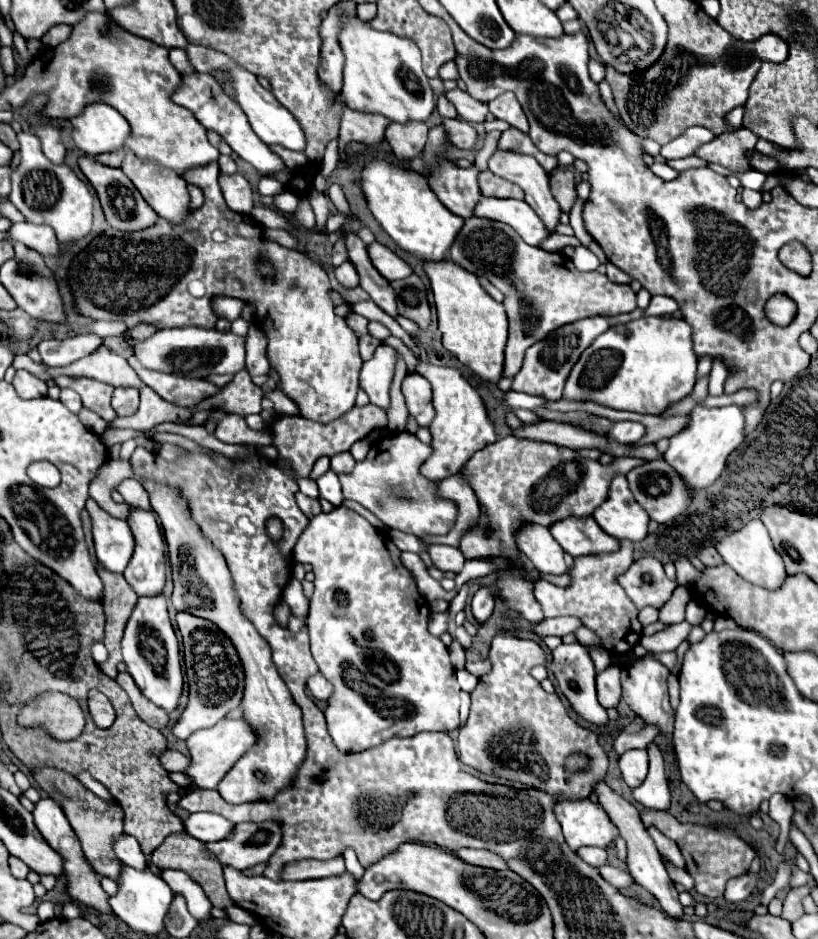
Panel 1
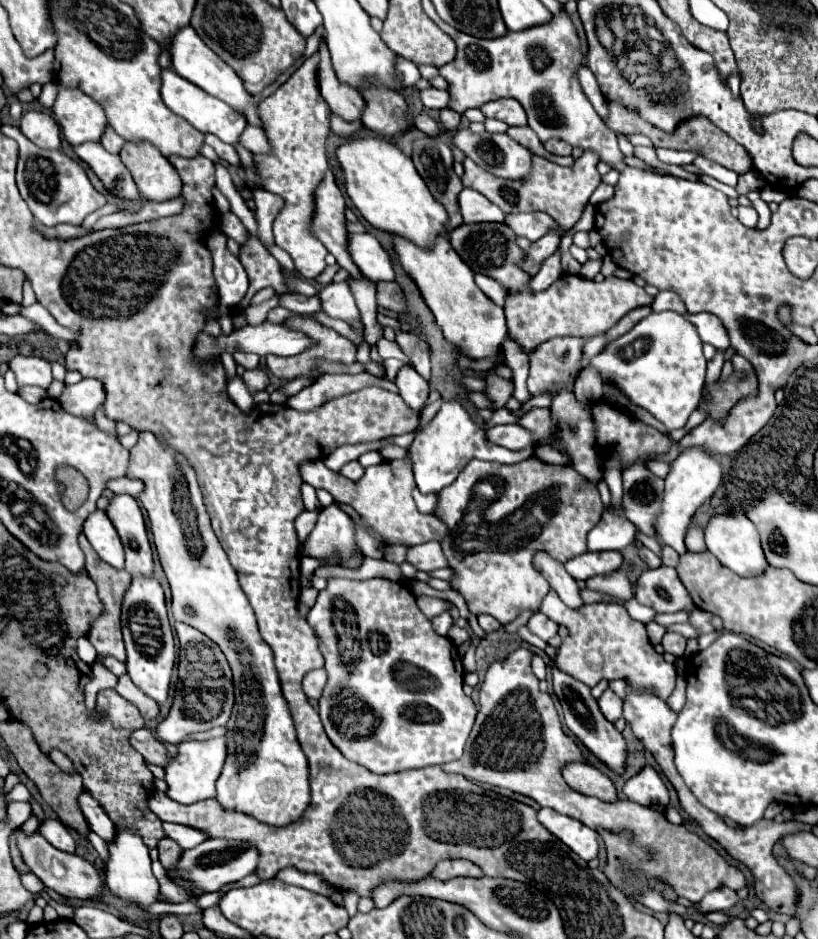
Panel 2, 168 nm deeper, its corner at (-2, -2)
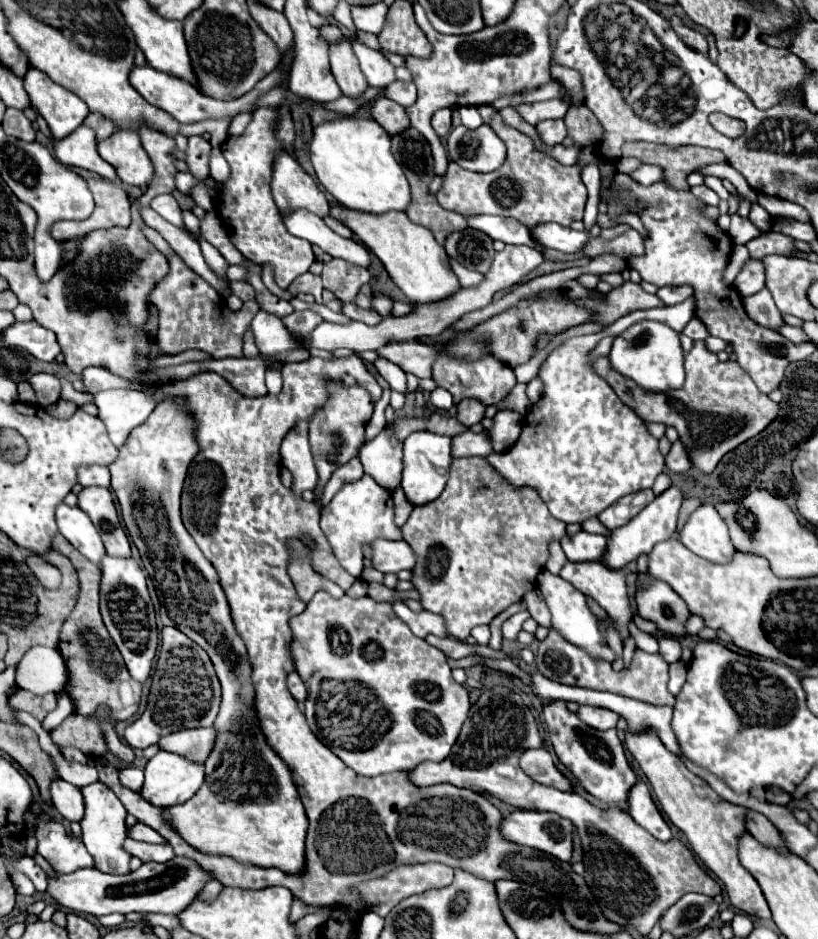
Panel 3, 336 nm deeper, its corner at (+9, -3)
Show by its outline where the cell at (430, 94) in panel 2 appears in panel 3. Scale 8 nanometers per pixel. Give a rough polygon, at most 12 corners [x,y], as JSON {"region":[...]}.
{"region":[[393,81],[383,95],[401,107],[417,99],[413,83]]}

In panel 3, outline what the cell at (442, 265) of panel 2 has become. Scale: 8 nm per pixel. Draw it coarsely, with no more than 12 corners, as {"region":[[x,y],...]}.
{"region":[[331,207],[411,303],[459,291],[445,249],[405,213]]}

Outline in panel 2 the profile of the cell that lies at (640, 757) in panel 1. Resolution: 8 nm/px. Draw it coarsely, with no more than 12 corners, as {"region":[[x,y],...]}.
{"region":[[650,764],[624,784],[624,794],[660,810],[670,802],[662,778]]}

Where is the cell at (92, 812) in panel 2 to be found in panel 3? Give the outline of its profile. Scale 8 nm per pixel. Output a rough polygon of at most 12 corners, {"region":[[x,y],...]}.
{"region":[[63,779],[51,783],[51,801],[67,821],[81,821],[81,791]]}

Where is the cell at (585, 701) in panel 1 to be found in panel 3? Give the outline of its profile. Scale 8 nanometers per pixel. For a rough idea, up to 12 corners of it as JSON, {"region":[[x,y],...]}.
{"region":[[543,707],[559,761],[579,785],[627,811],[637,783],[615,729]]}

